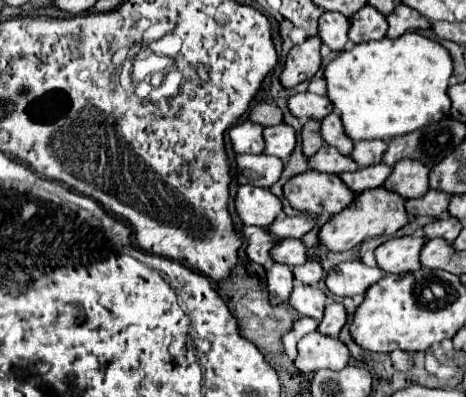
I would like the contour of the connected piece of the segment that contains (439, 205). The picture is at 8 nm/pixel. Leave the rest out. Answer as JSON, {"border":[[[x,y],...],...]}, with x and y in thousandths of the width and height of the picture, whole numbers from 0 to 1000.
{"border":[[[918,479],[906,499],[893,504],[871,504],[871,534],[876,544],[927,544],[940,549],[957,534],[957,514],[966,494],[957,494],[957,484],[931,484]]]}

